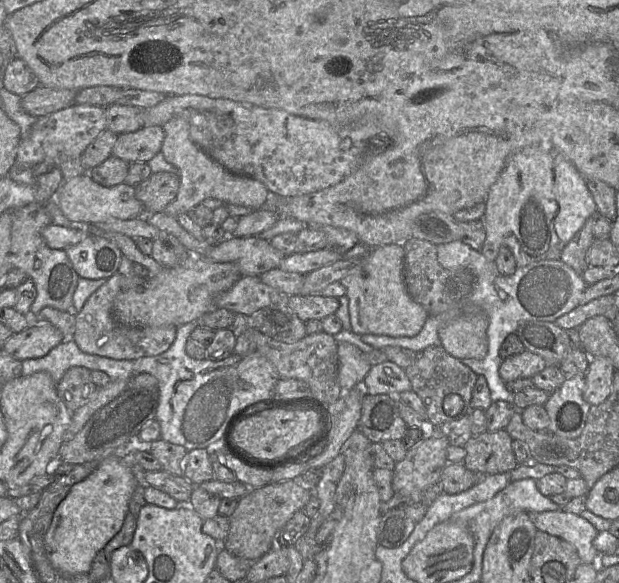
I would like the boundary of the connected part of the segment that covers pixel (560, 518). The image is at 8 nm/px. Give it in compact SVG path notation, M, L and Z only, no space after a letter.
M559 511L528 514L537 531L545 532L570 543L576 549L582 563L598 562L598 556L602 554L599 554L593 545L598 531L586 519Z

